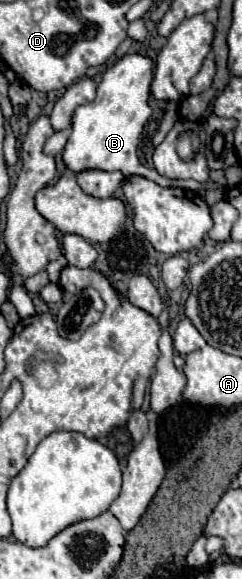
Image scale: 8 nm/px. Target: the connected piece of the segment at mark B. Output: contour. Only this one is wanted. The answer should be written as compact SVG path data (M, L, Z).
M128 54L108 68L98 84L98 94L90 104L84 104L72 114L72 134L64 146L62 160L74 174L84 170L120 170L124 176L144 176L164 188L178 187L198 192L202 185L195 180L172 180L160 176L153 168L146 168L138 160L138 144L144 124L148 122L152 108L148 106L152 60L140 54Z

